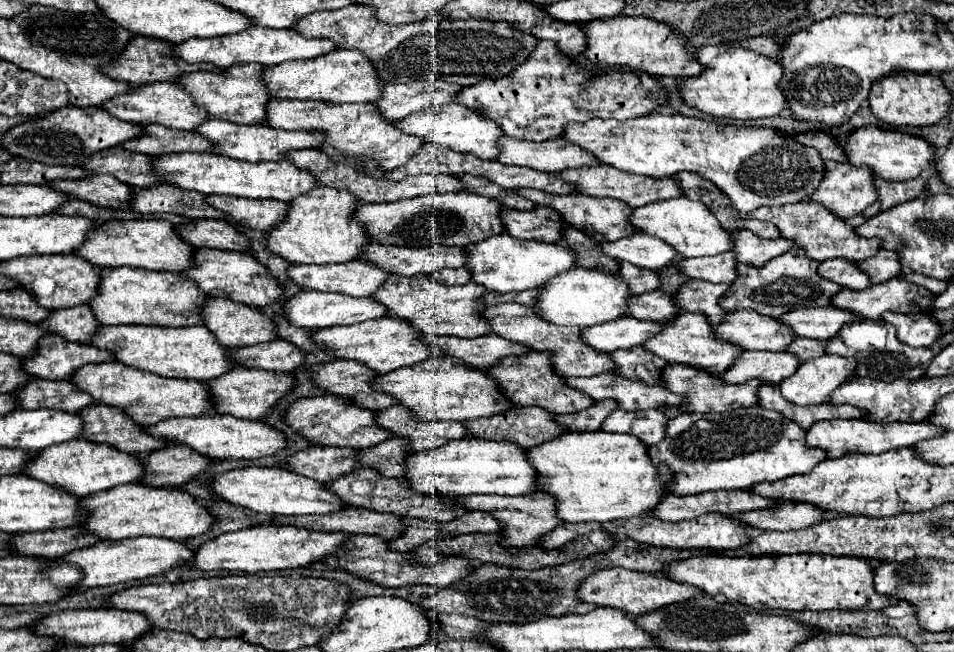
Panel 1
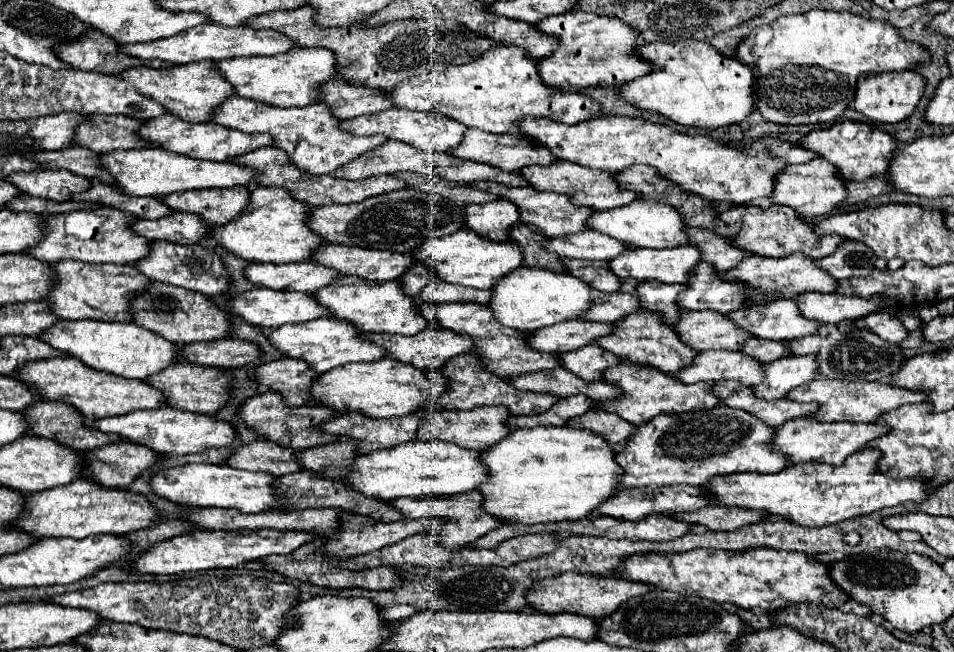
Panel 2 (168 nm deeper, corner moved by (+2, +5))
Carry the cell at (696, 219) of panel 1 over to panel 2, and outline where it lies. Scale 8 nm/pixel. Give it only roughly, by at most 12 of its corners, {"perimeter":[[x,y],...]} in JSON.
{"perimeter":[[651,200],[593,212],[589,230],[635,248],[687,244],[675,208]]}

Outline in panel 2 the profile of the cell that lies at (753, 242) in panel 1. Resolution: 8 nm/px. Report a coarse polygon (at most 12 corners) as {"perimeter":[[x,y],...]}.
{"perimeter":[[687,228],[691,246],[717,272],[747,254],[711,230]]}

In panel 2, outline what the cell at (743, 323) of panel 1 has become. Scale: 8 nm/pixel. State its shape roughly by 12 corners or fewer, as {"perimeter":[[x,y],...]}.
{"perimeter":[[683,310],[673,324],[697,352],[741,350],[747,332],[719,312]]}

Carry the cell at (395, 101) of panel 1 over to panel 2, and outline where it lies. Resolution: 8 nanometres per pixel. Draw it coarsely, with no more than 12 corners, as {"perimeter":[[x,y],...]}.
{"perimeter":[[331,80],[323,100],[339,120],[393,108],[379,88]]}

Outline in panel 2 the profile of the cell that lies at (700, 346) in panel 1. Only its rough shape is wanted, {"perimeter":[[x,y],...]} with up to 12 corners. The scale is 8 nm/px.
{"perimeter":[[647,310],[595,340],[639,366],[675,374],[695,358],[661,316]]}

